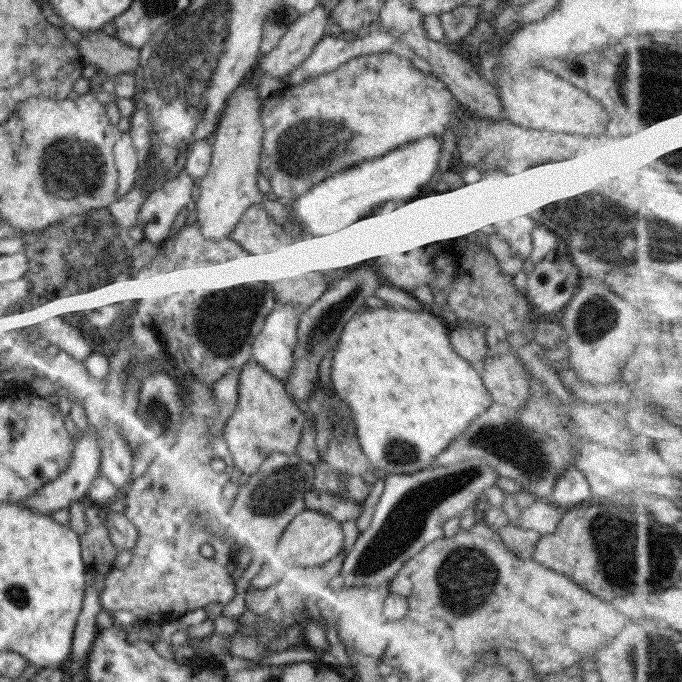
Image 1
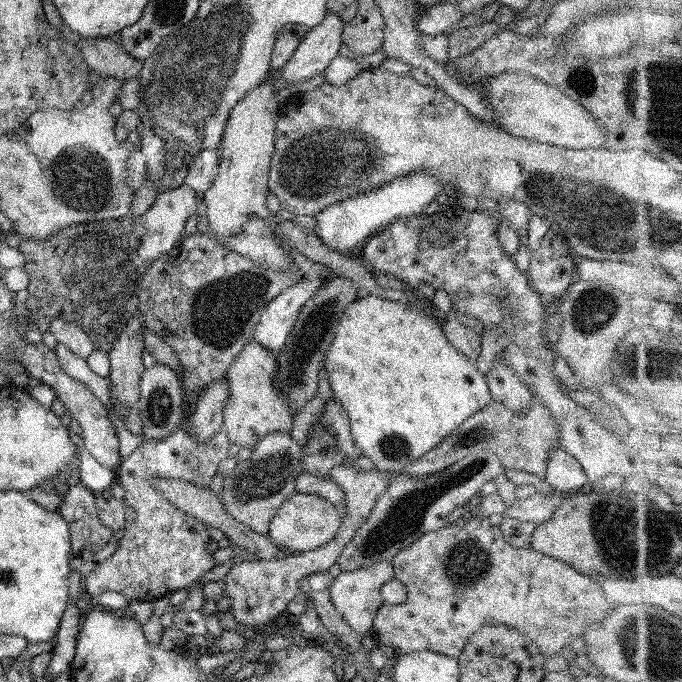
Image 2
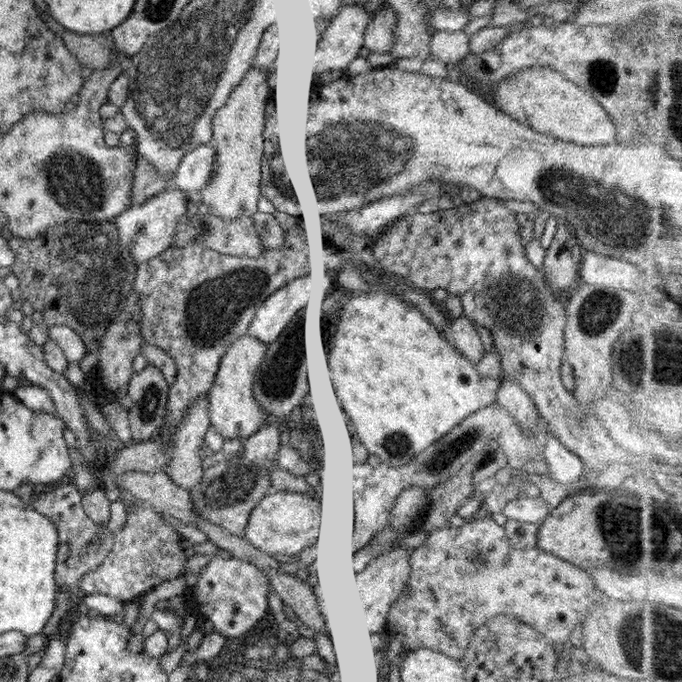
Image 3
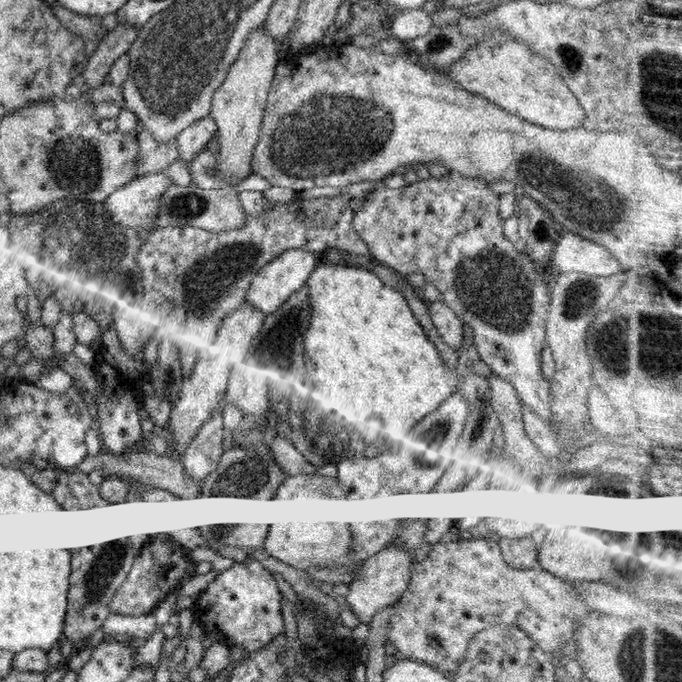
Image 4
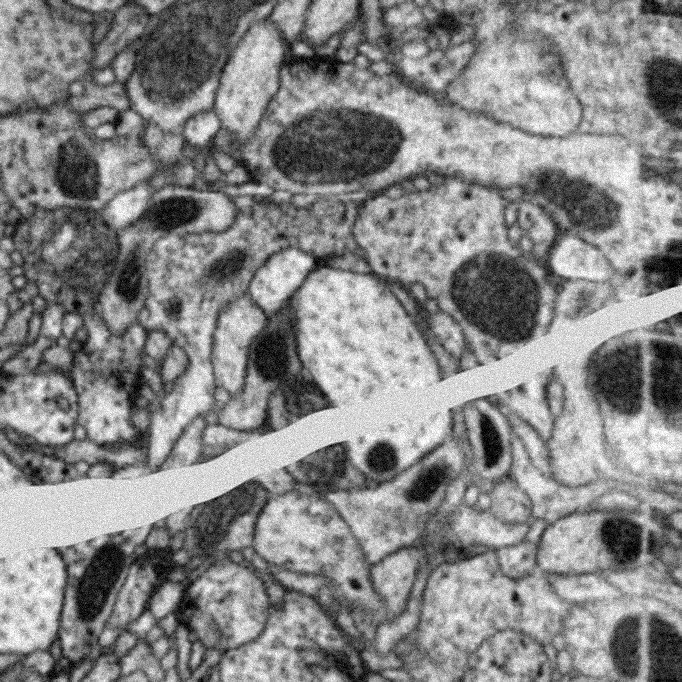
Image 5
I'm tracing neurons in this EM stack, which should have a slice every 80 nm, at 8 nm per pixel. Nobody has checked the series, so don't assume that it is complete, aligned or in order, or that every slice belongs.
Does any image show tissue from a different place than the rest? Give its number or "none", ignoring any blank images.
none

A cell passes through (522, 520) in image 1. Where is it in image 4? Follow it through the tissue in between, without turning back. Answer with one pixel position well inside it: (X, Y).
(509, 525)

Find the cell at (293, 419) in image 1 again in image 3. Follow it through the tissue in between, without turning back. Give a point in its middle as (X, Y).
(233, 411)

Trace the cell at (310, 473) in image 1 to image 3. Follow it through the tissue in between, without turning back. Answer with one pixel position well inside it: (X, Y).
(227, 492)

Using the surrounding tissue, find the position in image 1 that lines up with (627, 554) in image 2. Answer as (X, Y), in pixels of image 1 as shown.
(627, 567)

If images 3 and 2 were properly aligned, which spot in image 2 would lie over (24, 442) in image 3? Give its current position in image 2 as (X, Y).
(35, 441)

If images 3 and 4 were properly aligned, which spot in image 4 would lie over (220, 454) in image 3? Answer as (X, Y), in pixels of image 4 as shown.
(242, 441)

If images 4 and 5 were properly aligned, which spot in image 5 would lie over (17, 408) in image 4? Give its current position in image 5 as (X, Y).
(3, 396)

